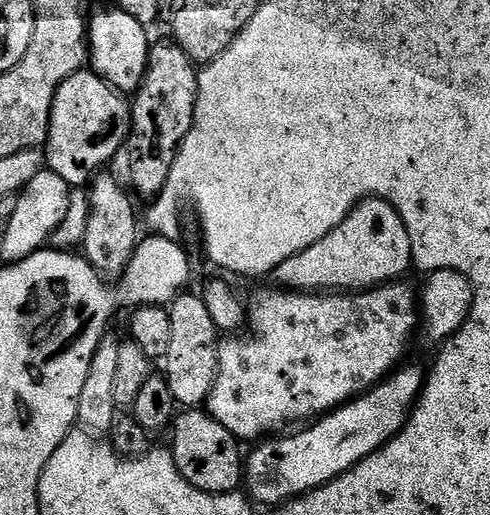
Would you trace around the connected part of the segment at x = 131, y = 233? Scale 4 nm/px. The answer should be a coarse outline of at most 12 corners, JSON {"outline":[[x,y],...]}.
{"outline":[[113,176],[90,184],[81,251],[119,277],[139,248],[141,215]]}

